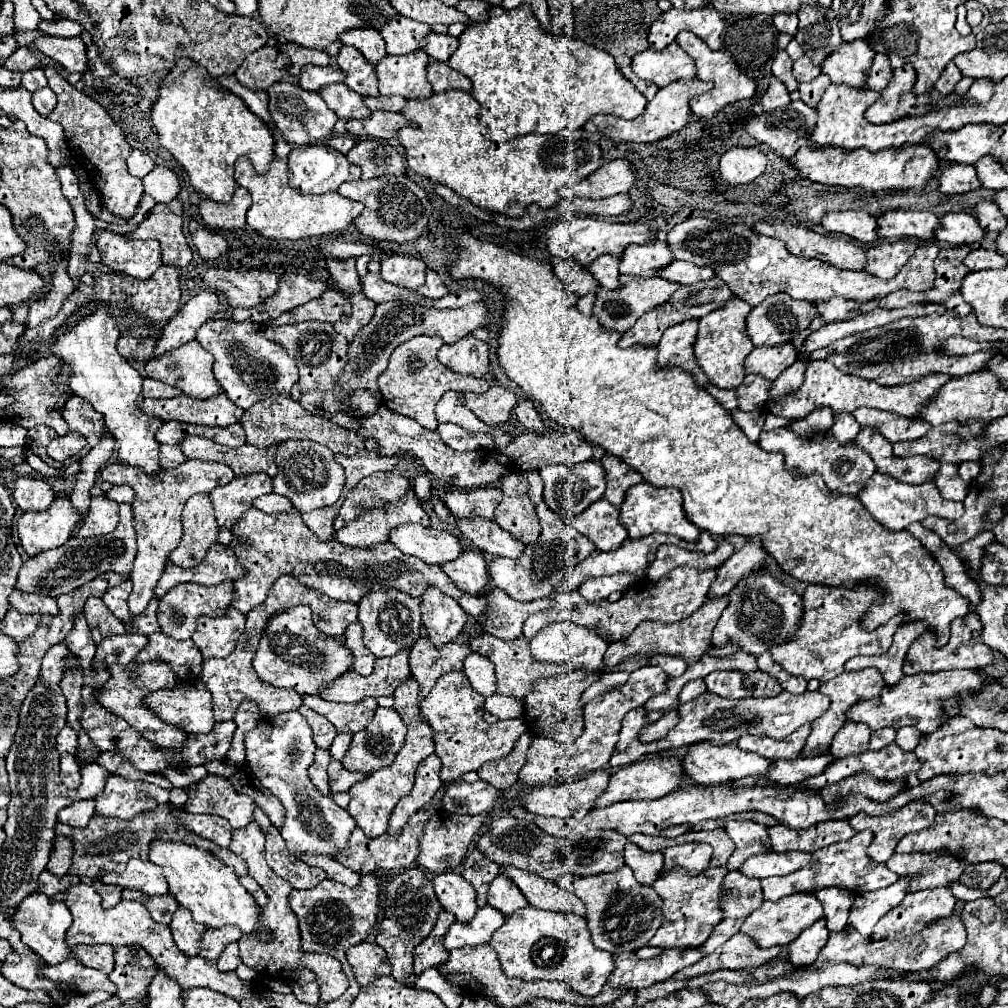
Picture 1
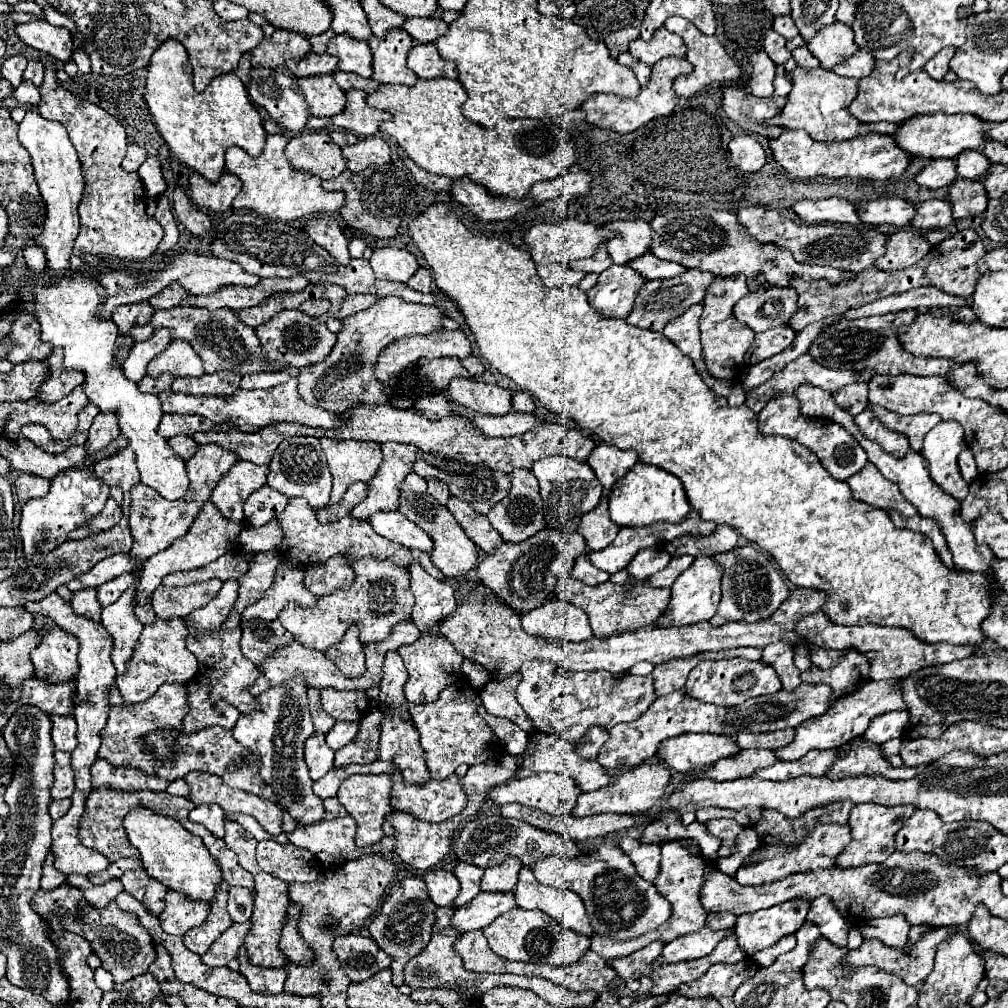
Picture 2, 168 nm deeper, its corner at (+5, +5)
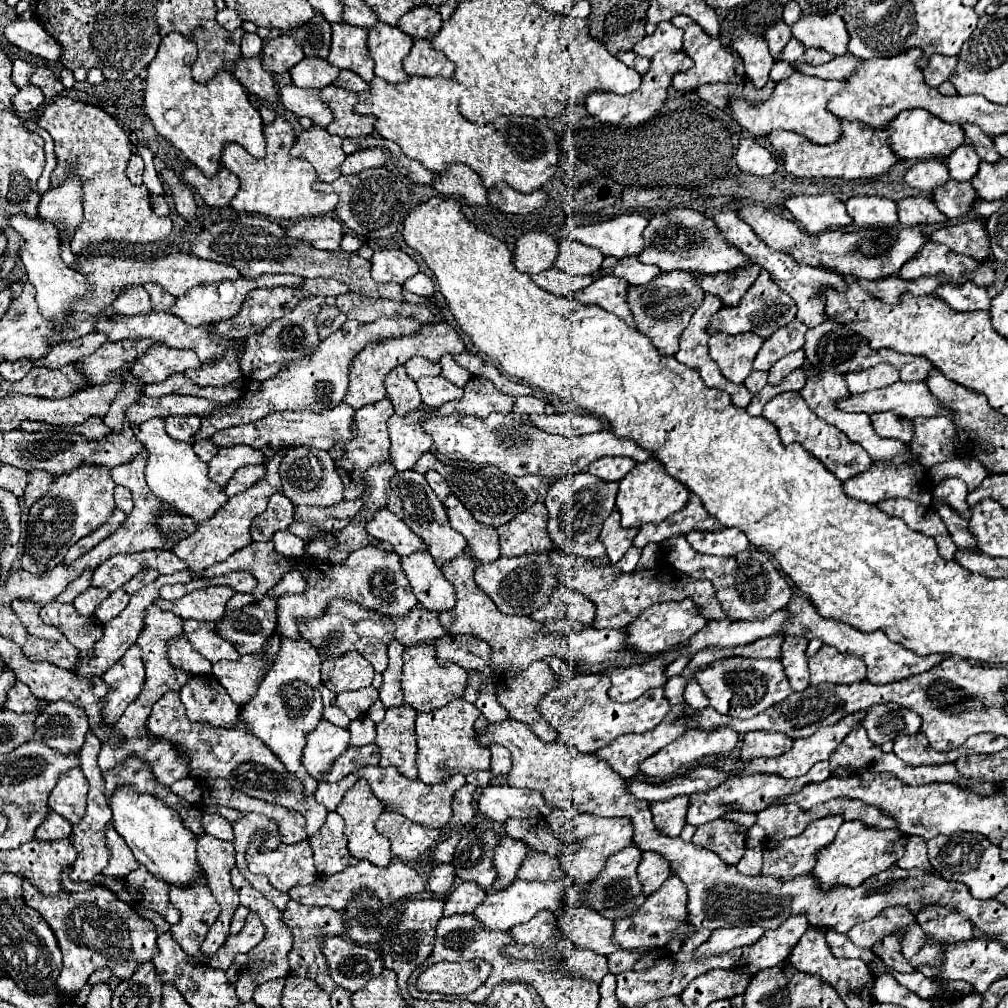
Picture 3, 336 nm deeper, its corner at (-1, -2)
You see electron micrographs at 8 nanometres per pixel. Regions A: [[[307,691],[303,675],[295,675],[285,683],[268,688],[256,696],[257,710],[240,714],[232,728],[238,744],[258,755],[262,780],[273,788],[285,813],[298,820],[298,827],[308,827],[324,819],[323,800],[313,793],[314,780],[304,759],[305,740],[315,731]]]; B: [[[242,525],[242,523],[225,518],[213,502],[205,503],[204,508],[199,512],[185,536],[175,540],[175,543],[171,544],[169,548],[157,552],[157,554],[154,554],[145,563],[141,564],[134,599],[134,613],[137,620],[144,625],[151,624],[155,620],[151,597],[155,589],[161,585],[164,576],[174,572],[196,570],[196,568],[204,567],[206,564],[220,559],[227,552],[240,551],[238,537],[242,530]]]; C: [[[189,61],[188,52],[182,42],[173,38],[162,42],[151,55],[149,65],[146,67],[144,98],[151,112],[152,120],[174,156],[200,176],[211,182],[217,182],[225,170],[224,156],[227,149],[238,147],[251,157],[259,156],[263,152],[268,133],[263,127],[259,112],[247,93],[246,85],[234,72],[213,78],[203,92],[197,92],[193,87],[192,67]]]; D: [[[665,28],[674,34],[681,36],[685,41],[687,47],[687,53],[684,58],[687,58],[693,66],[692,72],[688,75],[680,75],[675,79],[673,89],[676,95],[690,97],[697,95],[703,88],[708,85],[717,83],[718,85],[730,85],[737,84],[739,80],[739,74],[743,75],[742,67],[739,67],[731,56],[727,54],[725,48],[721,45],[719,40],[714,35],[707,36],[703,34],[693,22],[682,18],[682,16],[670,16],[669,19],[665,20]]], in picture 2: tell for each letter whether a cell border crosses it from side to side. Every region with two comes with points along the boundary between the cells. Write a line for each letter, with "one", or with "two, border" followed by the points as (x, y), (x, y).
A: one
B: one
C: one
D: one

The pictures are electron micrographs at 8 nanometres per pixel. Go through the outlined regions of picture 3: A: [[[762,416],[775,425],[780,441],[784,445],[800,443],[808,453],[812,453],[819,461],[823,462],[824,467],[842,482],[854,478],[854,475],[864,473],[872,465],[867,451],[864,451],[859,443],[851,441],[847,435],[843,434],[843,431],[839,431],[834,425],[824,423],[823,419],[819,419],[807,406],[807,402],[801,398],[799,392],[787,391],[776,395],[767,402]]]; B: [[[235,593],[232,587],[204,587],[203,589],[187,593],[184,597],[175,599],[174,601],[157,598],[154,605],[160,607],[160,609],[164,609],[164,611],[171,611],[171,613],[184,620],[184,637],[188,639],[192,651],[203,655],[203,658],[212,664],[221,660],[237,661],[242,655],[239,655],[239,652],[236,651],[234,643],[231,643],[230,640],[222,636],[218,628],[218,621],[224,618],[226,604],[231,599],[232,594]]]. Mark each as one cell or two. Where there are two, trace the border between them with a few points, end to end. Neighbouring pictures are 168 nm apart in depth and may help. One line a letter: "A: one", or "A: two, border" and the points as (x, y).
A: one
B: two, border (184, 620), (190, 618), (217, 622)

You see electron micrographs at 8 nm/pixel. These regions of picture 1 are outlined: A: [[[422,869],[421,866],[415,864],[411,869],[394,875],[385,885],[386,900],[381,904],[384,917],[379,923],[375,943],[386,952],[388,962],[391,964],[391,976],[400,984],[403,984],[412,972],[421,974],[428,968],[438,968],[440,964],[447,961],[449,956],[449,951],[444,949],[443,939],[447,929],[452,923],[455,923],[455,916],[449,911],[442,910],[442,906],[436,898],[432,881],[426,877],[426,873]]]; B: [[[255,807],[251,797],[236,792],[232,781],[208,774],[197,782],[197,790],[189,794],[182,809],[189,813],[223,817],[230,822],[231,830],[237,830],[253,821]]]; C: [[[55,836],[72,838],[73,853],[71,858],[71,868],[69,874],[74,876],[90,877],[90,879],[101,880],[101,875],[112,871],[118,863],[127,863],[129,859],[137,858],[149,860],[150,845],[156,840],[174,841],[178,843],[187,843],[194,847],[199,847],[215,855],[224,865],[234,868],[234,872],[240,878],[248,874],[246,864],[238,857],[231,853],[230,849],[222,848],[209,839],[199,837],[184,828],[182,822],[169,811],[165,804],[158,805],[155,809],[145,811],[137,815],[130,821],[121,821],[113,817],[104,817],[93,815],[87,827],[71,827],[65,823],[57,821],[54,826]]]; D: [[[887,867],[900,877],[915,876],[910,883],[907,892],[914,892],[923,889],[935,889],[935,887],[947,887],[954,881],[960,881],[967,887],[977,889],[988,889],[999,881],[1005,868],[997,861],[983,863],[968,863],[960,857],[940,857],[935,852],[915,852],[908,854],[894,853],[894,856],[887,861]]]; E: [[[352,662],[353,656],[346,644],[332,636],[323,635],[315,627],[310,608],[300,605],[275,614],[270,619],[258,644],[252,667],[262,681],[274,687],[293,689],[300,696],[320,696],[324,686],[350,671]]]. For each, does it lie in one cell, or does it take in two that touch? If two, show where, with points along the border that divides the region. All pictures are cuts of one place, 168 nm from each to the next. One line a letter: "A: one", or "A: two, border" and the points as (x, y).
A: two, border (441, 909), (433, 927), (413, 949), (412, 968), (414, 971)
B: one
C: one
D: one
E: one

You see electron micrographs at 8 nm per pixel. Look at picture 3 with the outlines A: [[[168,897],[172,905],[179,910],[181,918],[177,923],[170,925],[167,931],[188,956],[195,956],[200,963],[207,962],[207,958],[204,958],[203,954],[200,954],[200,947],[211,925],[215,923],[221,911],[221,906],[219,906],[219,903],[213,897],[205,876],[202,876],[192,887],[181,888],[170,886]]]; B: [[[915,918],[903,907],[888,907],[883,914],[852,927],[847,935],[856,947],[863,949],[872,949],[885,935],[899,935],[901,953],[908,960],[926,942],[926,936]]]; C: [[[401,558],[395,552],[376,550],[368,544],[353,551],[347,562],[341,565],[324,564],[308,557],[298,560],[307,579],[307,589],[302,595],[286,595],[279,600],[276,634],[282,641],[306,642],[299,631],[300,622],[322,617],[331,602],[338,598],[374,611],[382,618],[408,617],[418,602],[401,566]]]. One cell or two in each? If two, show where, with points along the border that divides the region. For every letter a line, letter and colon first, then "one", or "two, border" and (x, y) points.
A: one
B: one
C: one

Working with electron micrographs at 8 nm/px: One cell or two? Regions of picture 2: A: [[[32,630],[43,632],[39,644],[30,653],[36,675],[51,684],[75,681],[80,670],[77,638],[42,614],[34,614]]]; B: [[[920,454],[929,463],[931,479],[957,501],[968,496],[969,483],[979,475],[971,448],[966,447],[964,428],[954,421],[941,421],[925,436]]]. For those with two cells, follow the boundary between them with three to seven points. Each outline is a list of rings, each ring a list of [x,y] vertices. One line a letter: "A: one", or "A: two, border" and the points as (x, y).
A: one
B: two, border (966, 447), (957, 455), (957, 466), (960, 475), (968, 483)

